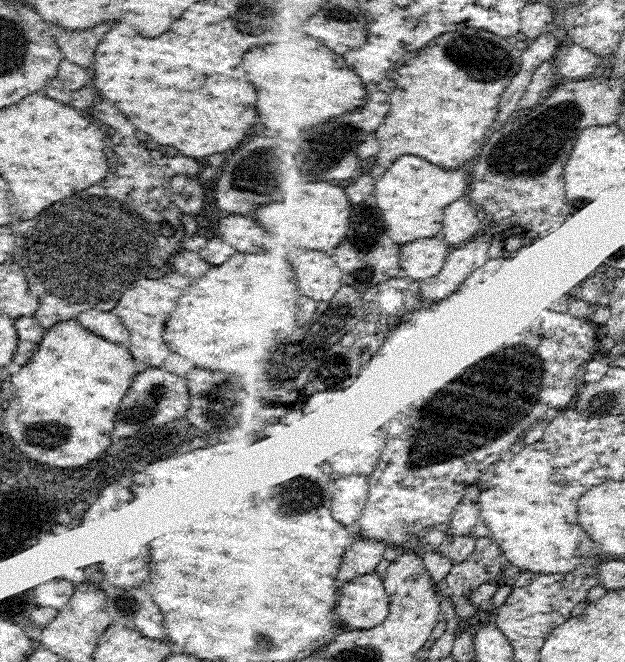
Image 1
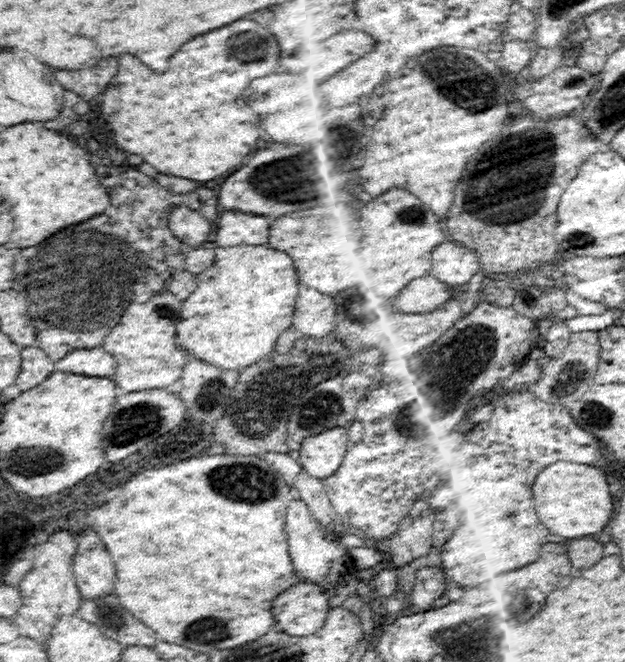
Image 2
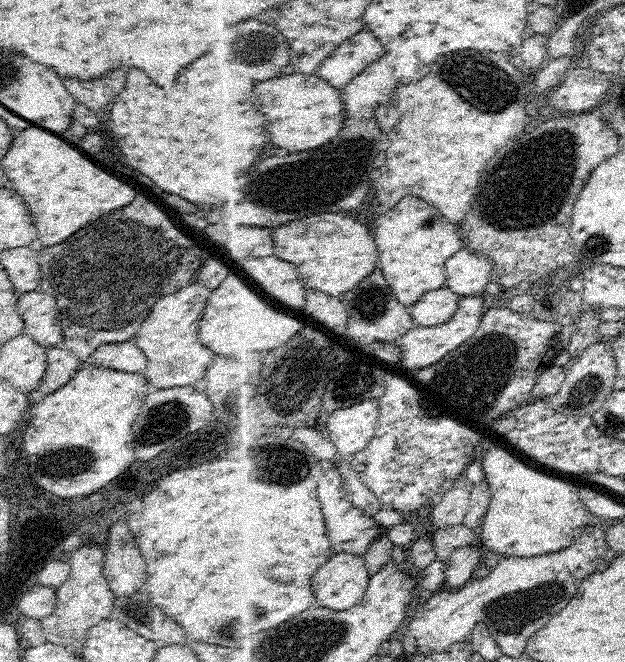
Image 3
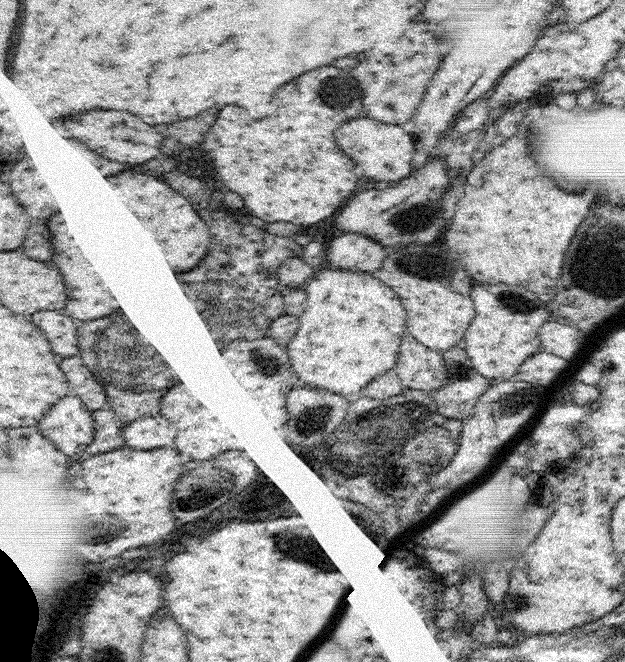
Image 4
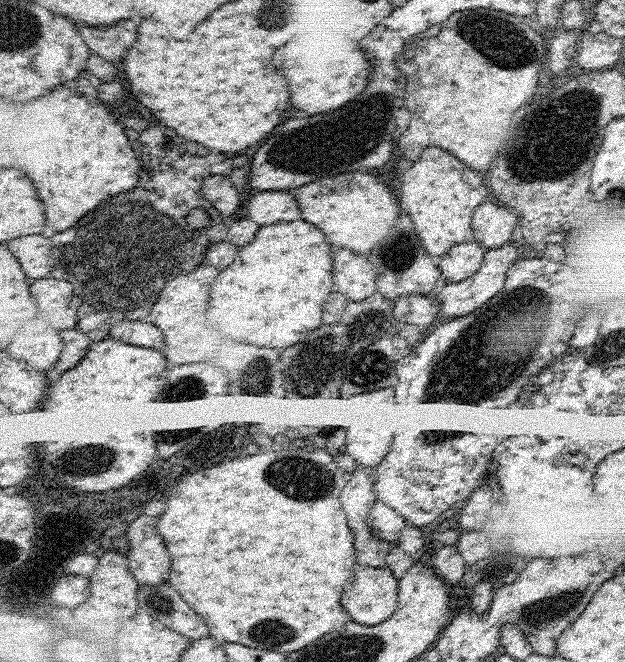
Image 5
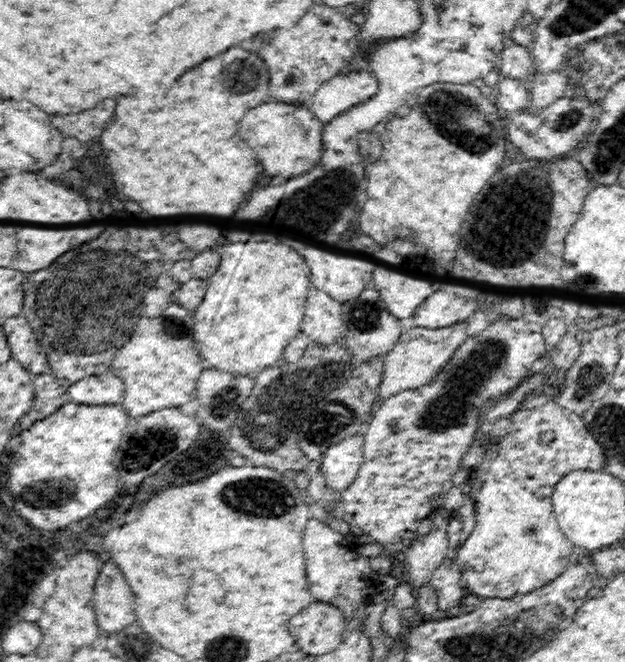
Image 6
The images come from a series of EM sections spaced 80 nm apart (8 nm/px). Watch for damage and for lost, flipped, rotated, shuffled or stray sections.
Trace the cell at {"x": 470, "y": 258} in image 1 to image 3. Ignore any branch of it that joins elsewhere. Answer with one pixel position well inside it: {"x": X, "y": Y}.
{"x": 422, "y": 348}

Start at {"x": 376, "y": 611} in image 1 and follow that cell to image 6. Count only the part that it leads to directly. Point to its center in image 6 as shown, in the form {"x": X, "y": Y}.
{"x": 319, "y": 630}

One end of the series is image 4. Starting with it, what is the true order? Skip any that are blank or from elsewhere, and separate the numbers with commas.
4, 6, 2, 3, 5, 1

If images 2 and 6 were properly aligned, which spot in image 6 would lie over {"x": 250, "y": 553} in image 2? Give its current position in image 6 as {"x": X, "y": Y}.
{"x": 268, "y": 568}

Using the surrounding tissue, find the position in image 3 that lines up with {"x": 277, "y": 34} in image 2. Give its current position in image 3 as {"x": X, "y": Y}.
{"x": 284, "y": 36}

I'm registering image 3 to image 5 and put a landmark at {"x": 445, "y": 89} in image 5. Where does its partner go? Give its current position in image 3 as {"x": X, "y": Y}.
{"x": 425, "y": 133}

